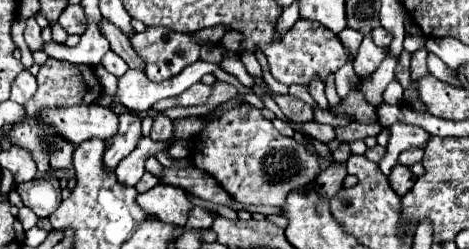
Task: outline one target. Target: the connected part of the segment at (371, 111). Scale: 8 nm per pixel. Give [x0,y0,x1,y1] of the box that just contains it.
[329,76,379,124]

